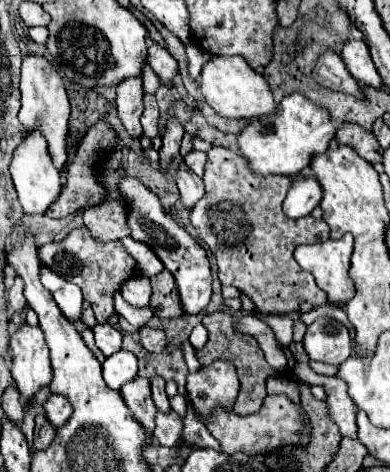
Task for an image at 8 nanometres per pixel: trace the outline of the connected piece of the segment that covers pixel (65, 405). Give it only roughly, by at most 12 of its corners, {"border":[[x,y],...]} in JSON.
{"border":[[62,395],[44,403],[46,417],[56,429],[72,415],[72,405]]}

